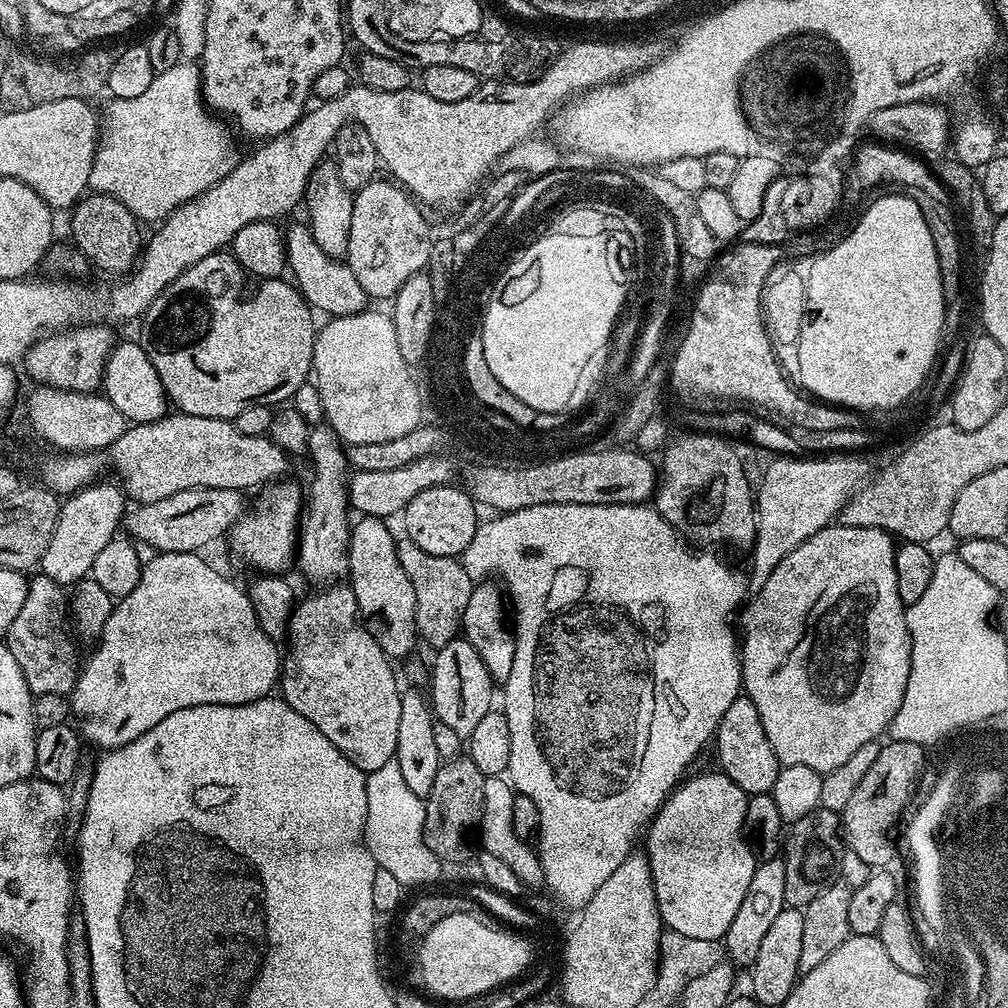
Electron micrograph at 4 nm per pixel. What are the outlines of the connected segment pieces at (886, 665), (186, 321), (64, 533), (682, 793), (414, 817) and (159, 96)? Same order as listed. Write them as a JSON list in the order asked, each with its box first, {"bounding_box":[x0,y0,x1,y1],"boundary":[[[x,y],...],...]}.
[{"bounding_box":[740,522,912,774],"boundary":[[[836,522],[818,530],[818,534],[802,542],[798,550],[786,554],[786,558],[782,558],[782,562],[774,566],[770,578],[766,578],[766,586],[762,586],[762,591],[751,597],[747,605],[746,632],[742,634],[740,653],[742,692],[750,698],[750,702],[754,702],[758,718],[762,722],[762,730],[766,730],[766,738],[770,738],[770,746],[774,746],[774,754],[780,759],[781,765],[810,766],[810,770],[818,770],[822,774],[829,772],[834,770],[834,766],[842,766],[842,762],[846,762],[846,758],[850,758],[850,754],[856,753],[860,747],[866,746],[866,742],[880,740],[892,726],[892,720],[897,716],[902,698],[906,694],[912,661],[912,639],[906,606],[902,598],[898,598],[896,549],[897,545],[889,533],[877,528],[859,528]]]},{"bounding_box":[138,250,318,421],"boundary":[[[221,250],[178,274],[144,311],[138,342],[146,350],[146,358],[150,358],[173,409],[186,415],[231,421],[246,406],[265,398],[272,406],[291,401],[309,379],[318,328],[312,325],[314,314],[308,301],[295,283],[284,278],[261,279],[247,296],[244,279],[245,273],[231,251]]]},{"bounding_box":[39,483,126,586],"boundary":[[[100,483],[78,489],[61,503],[50,546],[46,546],[46,554],[40,559],[39,571],[62,586],[73,586],[91,573],[94,558],[117,535],[126,515],[126,495],[121,485]]]},{"bounding_box":[646,770,758,941],"boundary":[[[719,770],[704,772],[693,780],[687,780],[661,804],[647,825],[646,855],[652,866],[661,921],[669,929],[686,934],[687,937],[719,941],[730,930],[730,924],[738,914],[742,898],[746,898],[750,880],[758,867],[757,853],[746,839],[744,831],[748,796]]]},{"bounding_box":[364,759,442,886],"boundary":[[[395,759],[386,762],[386,766],[367,773],[366,802],[368,805],[364,823],[364,842],[368,845],[370,854],[376,860],[377,865],[390,870],[390,874],[394,874],[394,878],[398,878],[398,882],[402,882],[405,886],[428,884],[436,875],[439,877],[442,872],[441,861],[436,859],[430,846],[426,846],[424,841],[425,801],[418,794],[414,794],[414,790],[410,790],[410,786],[406,786],[406,782],[402,778],[402,770],[398,770]]]},{"bounding_box":[94,62,238,226],"boundary":[[[181,62],[170,66],[170,70],[155,73],[150,82],[150,86],[146,86],[146,91],[142,94],[138,94],[138,98],[122,98],[121,100],[112,98],[107,102],[109,104],[104,108],[104,116],[102,112],[102,131],[99,133],[98,143],[96,145],[94,184],[100,187],[97,189],[99,189],[103,195],[118,198],[118,202],[122,202],[122,206],[126,206],[126,210],[130,210],[130,214],[134,214],[136,219],[143,222],[145,225],[152,224],[151,226],[156,226],[167,220],[169,214],[172,213],[174,209],[180,208],[186,201],[193,200],[198,194],[205,192],[211,184],[216,184],[222,177],[228,176],[230,170],[238,162],[237,157],[232,157],[232,136],[224,129],[225,121],[213,115],[204,103],[202,77],[200,69],[195,63]]]}]

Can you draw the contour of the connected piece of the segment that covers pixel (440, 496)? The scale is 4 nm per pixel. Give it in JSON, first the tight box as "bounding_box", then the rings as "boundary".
{"bounding_box":[402,486,478,557],"boundary":[[[445,486],[442,488],[427,488],[418,494],[402,513],[407,539],[413,540],[426,554],[459,557],[470,546],[470,538],[474,538],[478,527],[476,520],[478,505],[463,487]]]}

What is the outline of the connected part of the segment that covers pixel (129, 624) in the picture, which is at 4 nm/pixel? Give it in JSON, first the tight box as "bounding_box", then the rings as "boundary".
{"bounding_box":[70,552,282,750],"boundary":[[[161,552],[149,562],[149,564],[143,565],[141,570],[141,577],[138,578],[138,584],[131,590],[130,594],[126,594],[124,599],[121,599],[119,603],[115,605],[110,614],[109,621],[106,622],[105,628],[102,630],[98,643],[95,645],[96,653],[92,657],[87,657],[86,663],[81,667],[80,675],[76,678],[76,686],[72,689],[70,693],[70,712],[74,717],[75,723],[78,725],[78,731],[85,741],[88,740],[93,744],[94,747],[100,748],[99,750],[111,750],[113,748],[121,748],[126,746],[130,742],[134,742],[134,738],[138,738],[142,734],[146,734],[146,730],[150,730],[154,726],[158,726],[158,722],[162,722],[162,718],[166,718],[170,714],[174,714],[174,710],[186,710],[190,706],[210,706],[211,704],[221,704],[222,706],[234,706],[235,704],[249,704],[255,700],[263,700],[269,695],[268,692],[271,688],[275,689],[277,687],[278,681],[280,679],[280,674],[282,671],[282,652],[279,648],[277,641],[272,640],[267,634],[262,630],[262,626],[258,622],[258,618],[254,614],[254,606],[250,602],[247,591],[243,587],[239,588],[232,580],[227,580],[222,573],[216,568],[211,568],[206,561],[203,560],[203,555],[194,552]]]}

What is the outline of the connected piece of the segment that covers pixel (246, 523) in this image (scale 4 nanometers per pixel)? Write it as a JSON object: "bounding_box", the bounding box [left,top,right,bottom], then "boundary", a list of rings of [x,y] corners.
{"bounding_box":[226,478,302,574],"boundary":[[[288,478],[266,483],[259,489],[260,501],[256,508],[249,507],[237,520],[226,541],[232,552],[244,564],[260,574],[284,574],[294,564],[298,547],[298,525],[302,520],[302,488],[291,484]]]}

